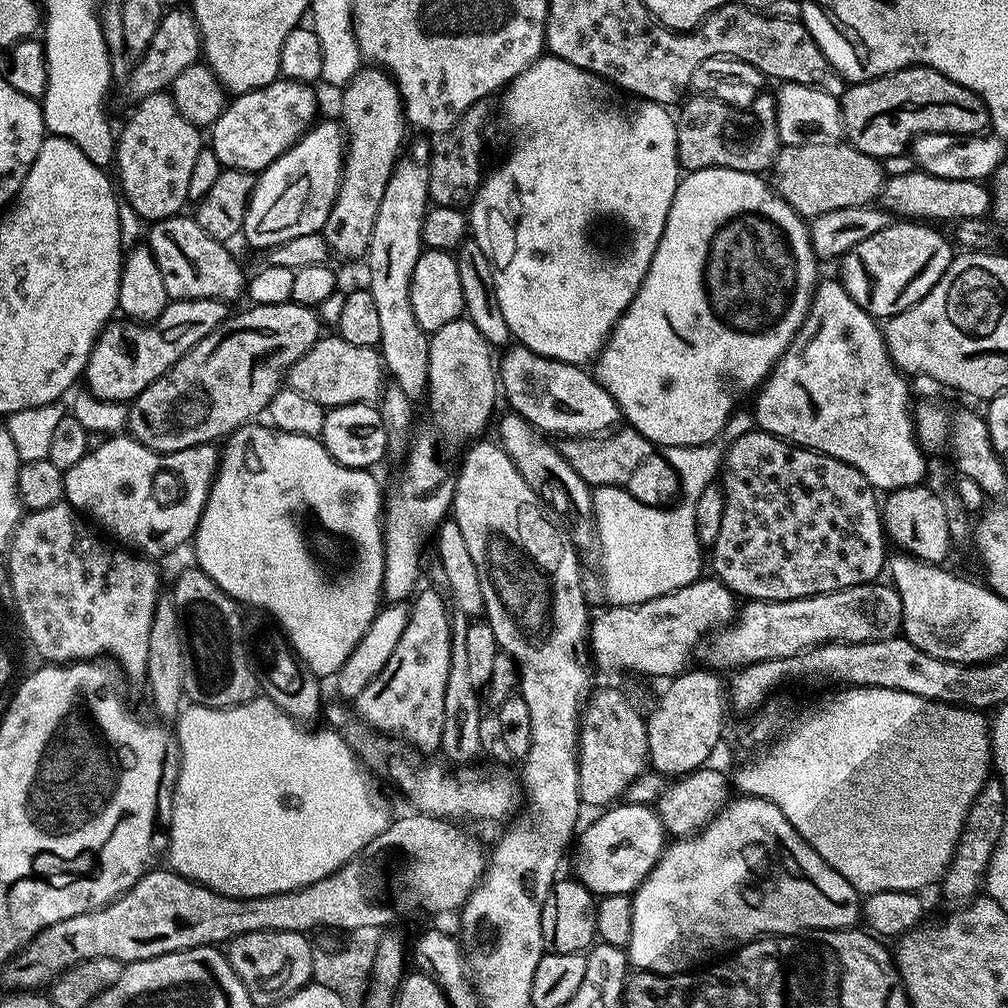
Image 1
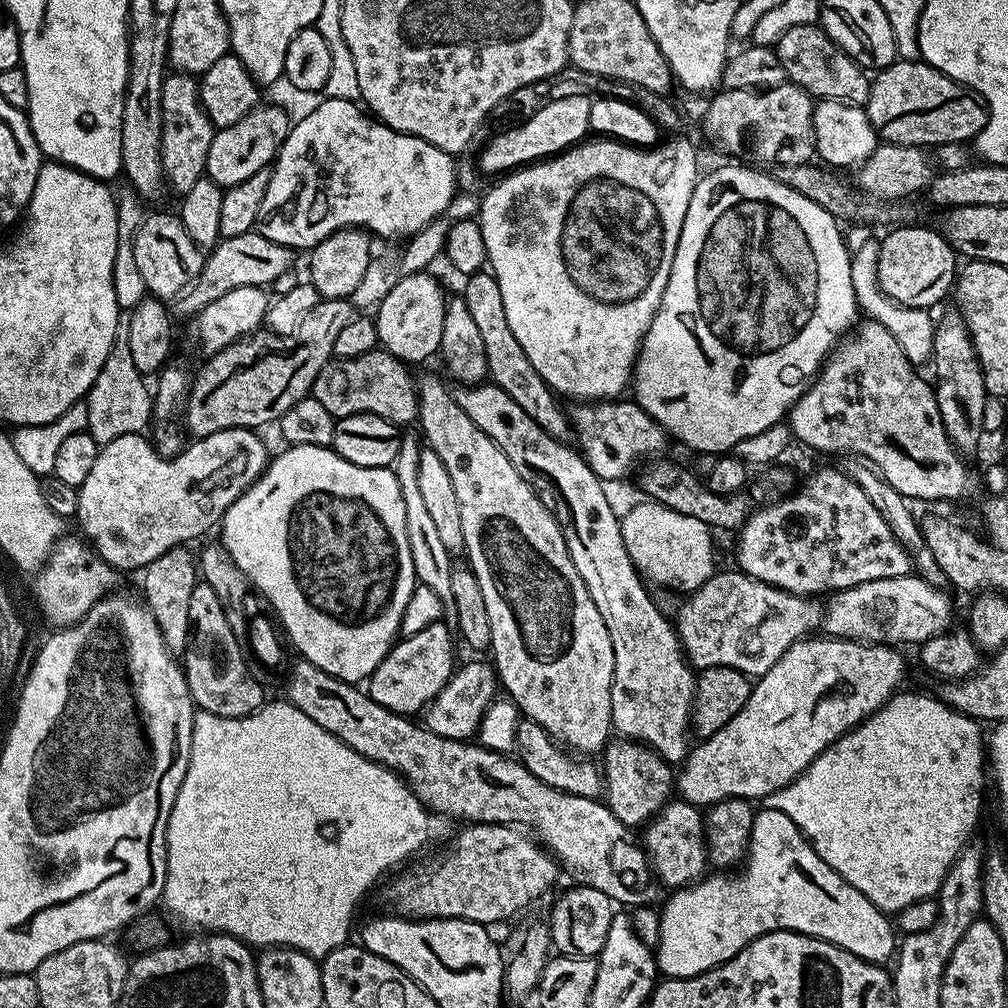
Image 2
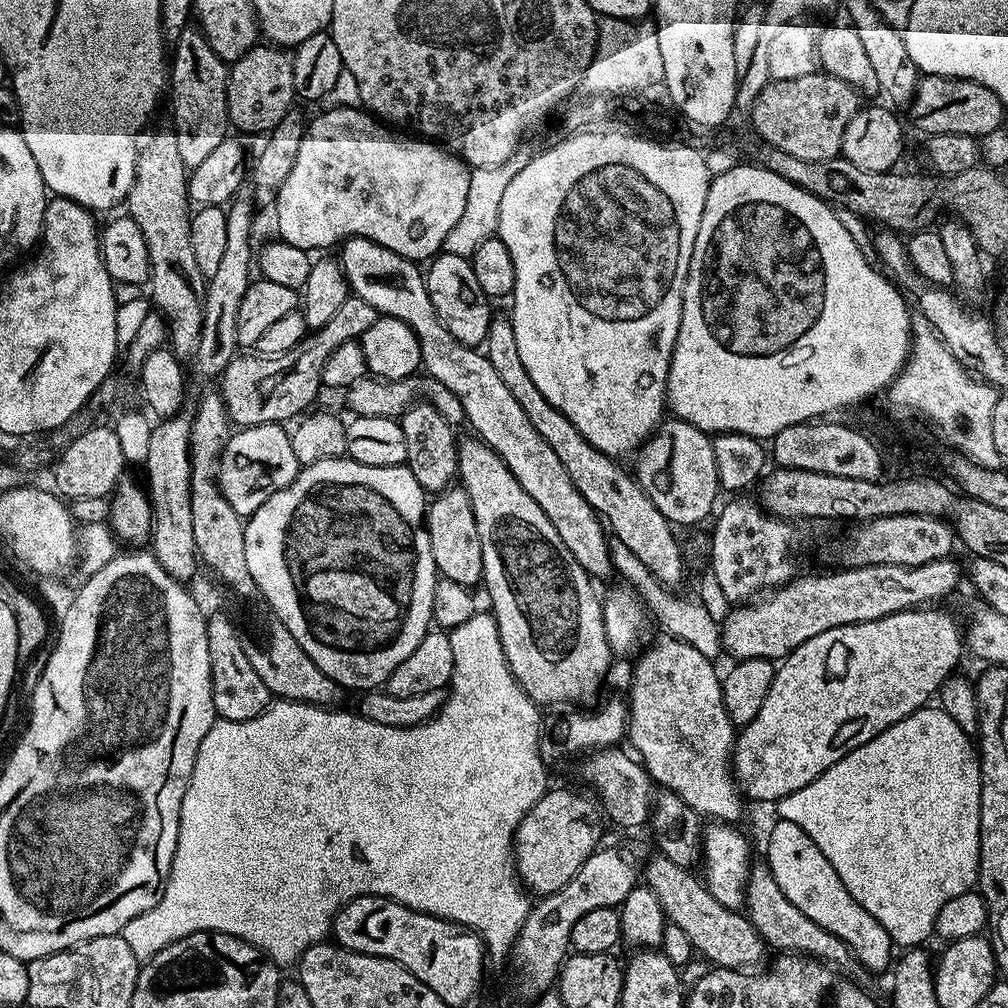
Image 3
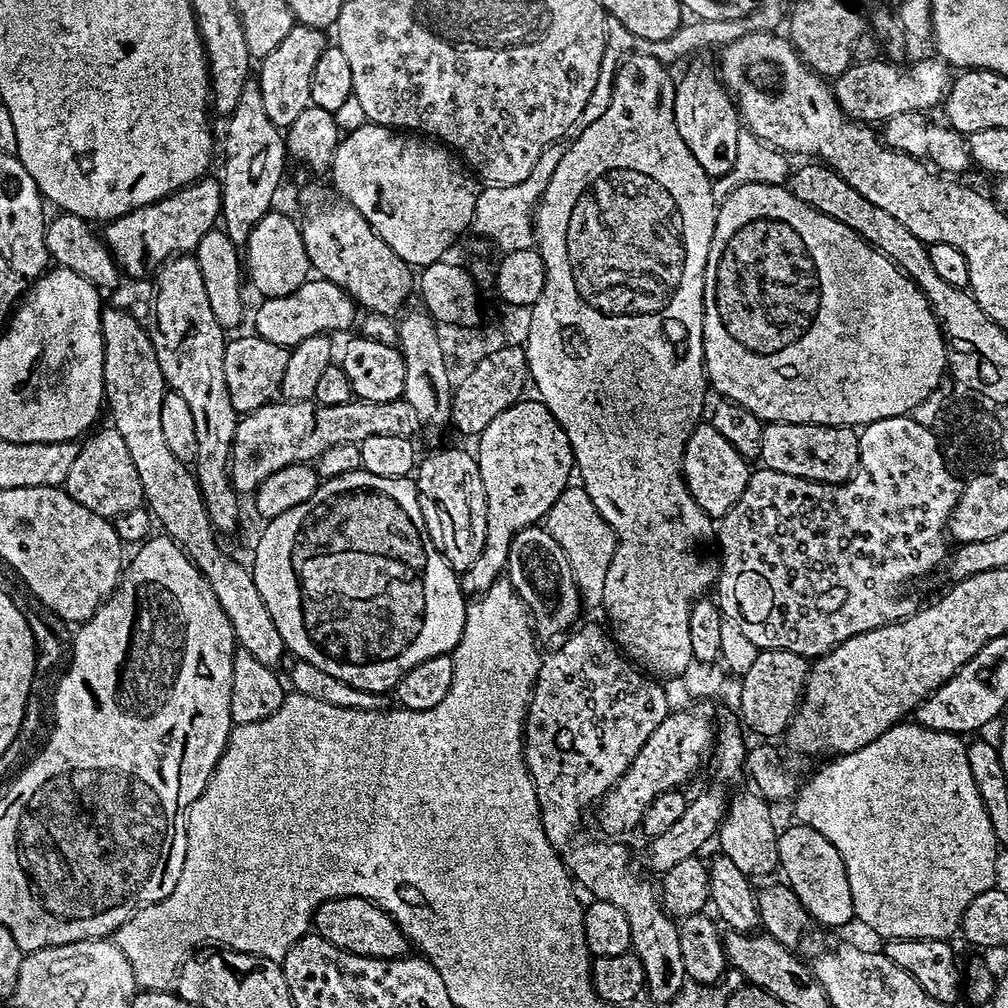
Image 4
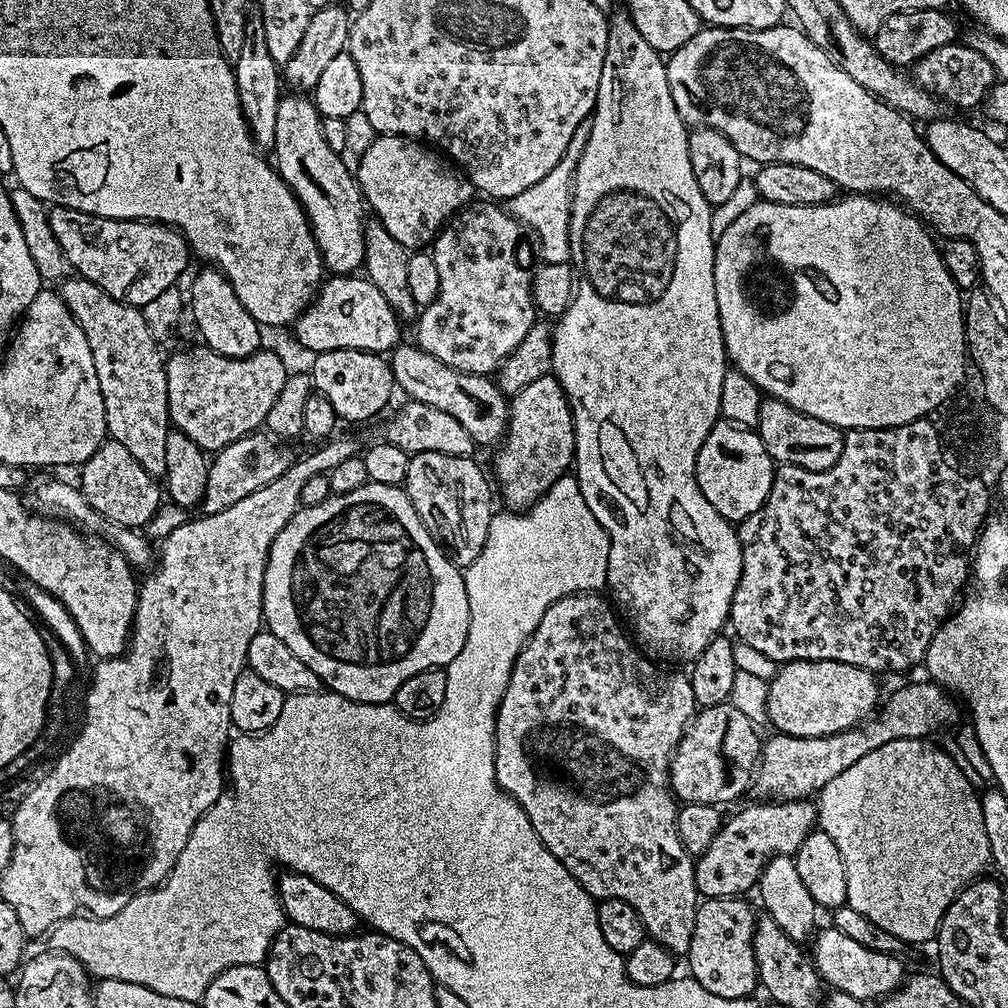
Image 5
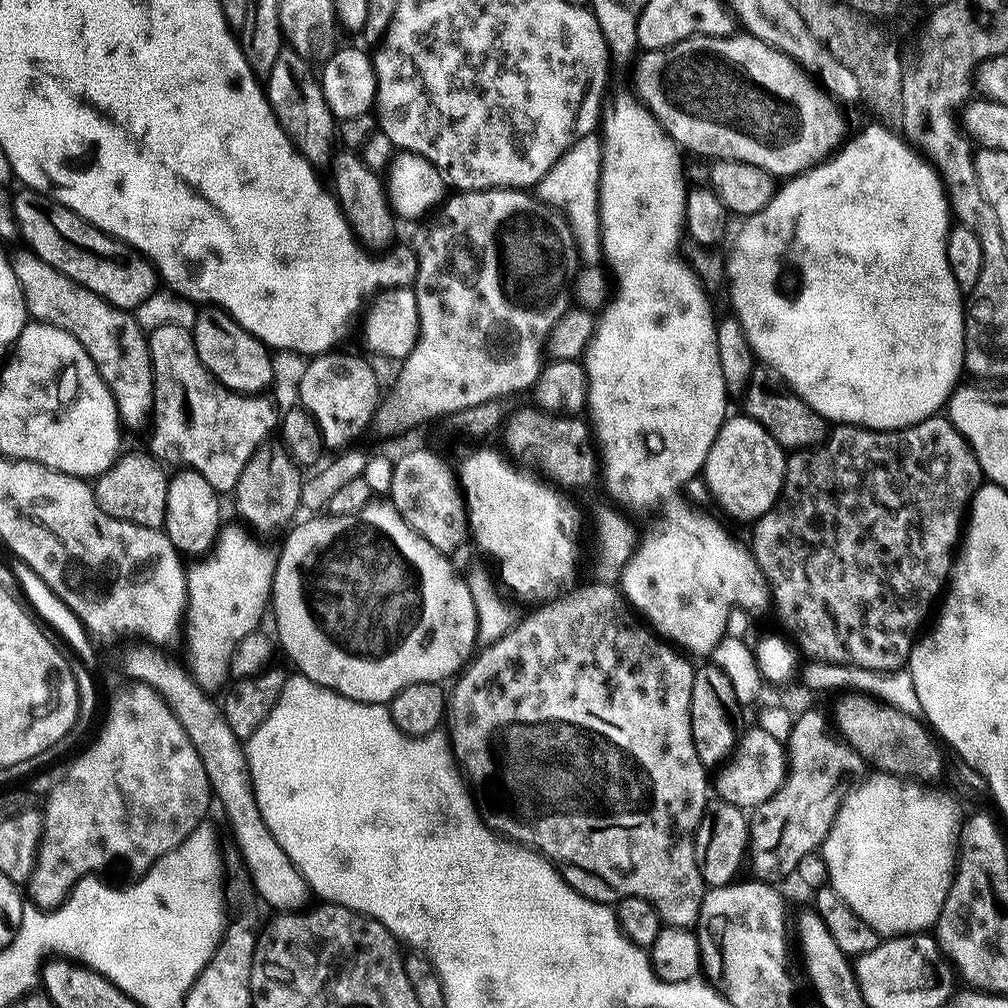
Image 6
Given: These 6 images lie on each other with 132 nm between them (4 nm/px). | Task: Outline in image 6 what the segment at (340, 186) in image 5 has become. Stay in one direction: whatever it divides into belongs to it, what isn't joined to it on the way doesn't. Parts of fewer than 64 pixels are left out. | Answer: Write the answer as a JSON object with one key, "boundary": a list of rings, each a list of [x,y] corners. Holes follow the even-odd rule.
{"boundary":[[[281,50],[274,70],[266,77],[266,95],[272,113],[283,126],[284,133],[292,140],[292,147],[308,159],[308,163],[317,170],[327,169],[334,157],[332,136],[337,135],[338,124],[326,102],[320,88],[317,73],[312,73],[309,61],[291,50]]]}

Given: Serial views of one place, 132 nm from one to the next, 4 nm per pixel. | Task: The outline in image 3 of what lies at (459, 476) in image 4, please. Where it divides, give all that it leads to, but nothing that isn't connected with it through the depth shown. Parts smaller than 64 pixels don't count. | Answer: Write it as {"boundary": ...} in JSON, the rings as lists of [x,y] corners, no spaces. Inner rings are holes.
{"boundary":[[[449,486],[427,505],[426,527],[436,571],[443,579],[475,589],[484,579],[482,542],[478,542],[478,522],[463,486]]]}

